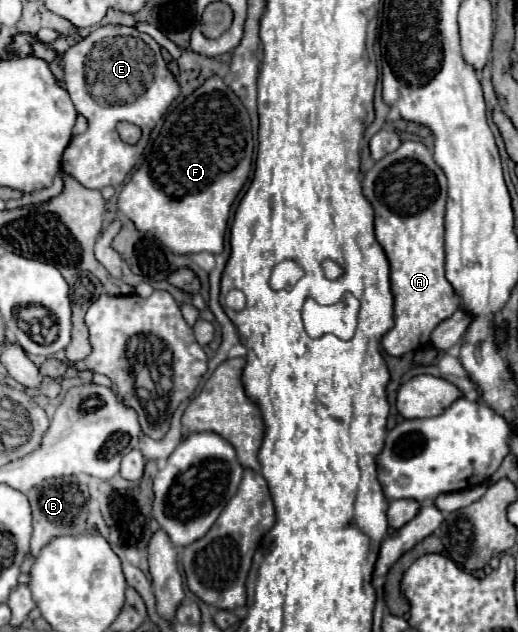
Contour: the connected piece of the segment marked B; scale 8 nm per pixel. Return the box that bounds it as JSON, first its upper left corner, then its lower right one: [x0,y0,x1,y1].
[27,476,89,564]

